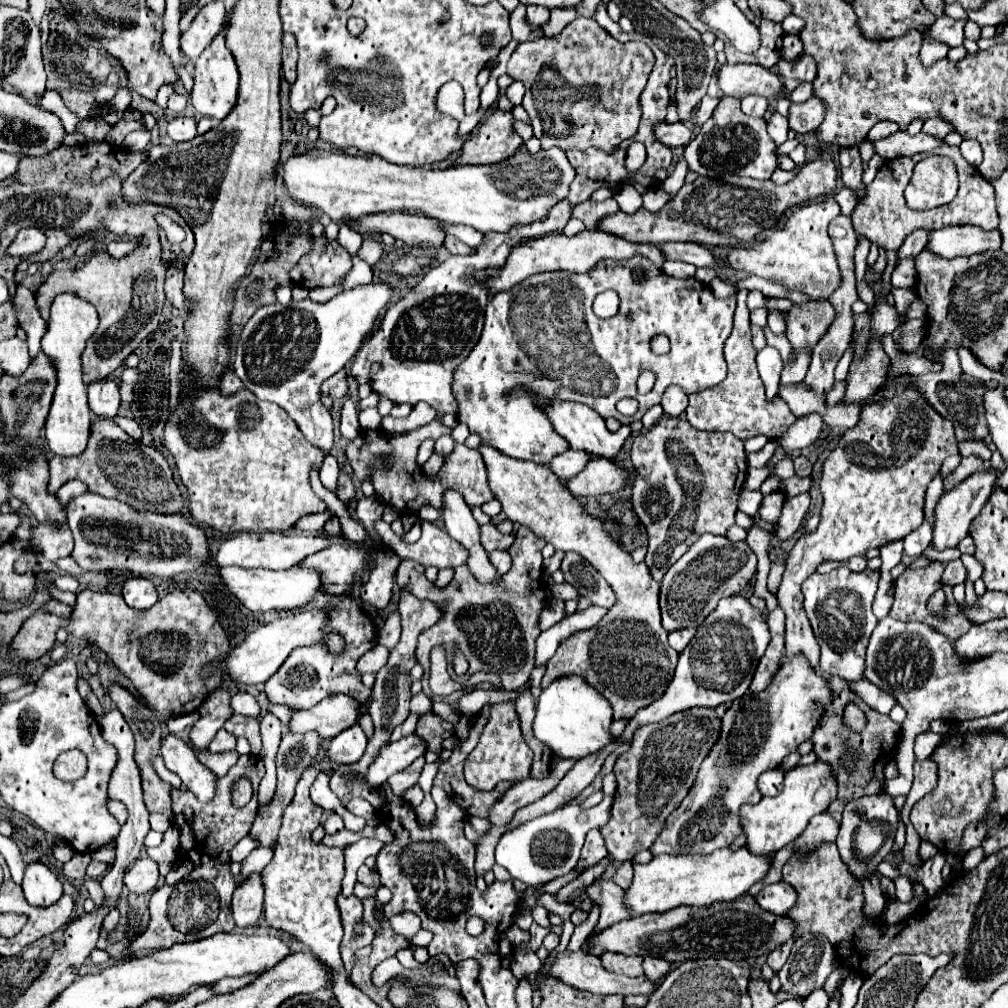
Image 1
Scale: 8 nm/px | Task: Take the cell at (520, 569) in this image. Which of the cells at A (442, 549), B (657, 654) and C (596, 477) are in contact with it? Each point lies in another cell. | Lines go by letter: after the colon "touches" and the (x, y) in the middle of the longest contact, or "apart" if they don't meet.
A: touches (414, 560)
B: touches (535, 532)
C: apart

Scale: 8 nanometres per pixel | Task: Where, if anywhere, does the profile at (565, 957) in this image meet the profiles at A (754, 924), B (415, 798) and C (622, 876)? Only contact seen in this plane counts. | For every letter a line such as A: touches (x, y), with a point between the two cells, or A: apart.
A: touches (590, 953)
B: apart
C: apart

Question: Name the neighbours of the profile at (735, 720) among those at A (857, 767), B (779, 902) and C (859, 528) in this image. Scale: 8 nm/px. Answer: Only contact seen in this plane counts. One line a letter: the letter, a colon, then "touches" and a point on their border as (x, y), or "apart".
A: touches (825, 706)
B: apart
C: touches (805, 659)

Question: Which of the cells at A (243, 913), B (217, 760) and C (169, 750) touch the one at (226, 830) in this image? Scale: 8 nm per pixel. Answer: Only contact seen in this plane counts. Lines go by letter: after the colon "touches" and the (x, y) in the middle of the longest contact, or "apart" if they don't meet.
A: touches (231, 908)
B: touches (230, 767)
C: touches (199, 799)

